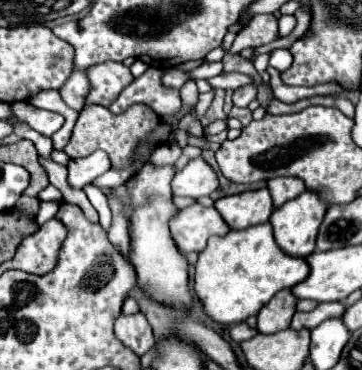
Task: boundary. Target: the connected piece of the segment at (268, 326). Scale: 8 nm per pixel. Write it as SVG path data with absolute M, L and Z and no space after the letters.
M278 291L278 295L274 295L274 299L270 299L270 303L266 303L266 307L262 307L262 311L258 313L258 329L262 333L276 333L288 329L294 313L296 299L292 291Z

